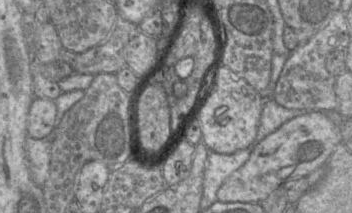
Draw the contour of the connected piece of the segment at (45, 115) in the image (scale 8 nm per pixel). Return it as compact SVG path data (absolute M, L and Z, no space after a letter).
M35 97L28 113L27 132L30 137L51 137L56 127L57 106L54 100Z

